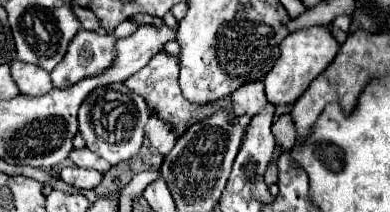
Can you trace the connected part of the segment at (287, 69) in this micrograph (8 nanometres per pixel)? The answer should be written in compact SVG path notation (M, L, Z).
M313 26L287 36L287 40L279 44L279 50L281 50L279 60L265 76L265 92L267 100L273 102L275 106L291 106L307 90L307 86L333 62L333 58L339 52L339 42L333 38L329 28Z

